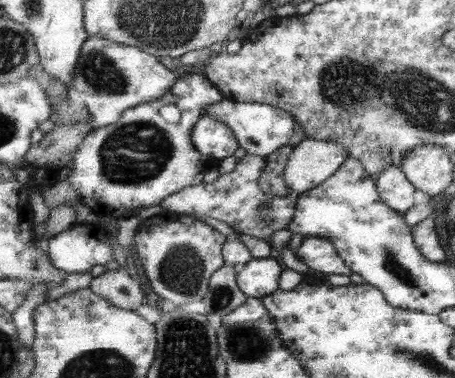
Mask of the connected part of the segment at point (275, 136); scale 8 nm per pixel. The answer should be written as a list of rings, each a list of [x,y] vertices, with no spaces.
[[[226,98],[217,104],[211,104],[203,115],[211,115],[213,119],[219,119],[229,125],[239,144],[251,155],[269,156],[277,150],[293,150],[307,139],[303,125],[297,122],[291,113],[271,105],[240,103]]]

